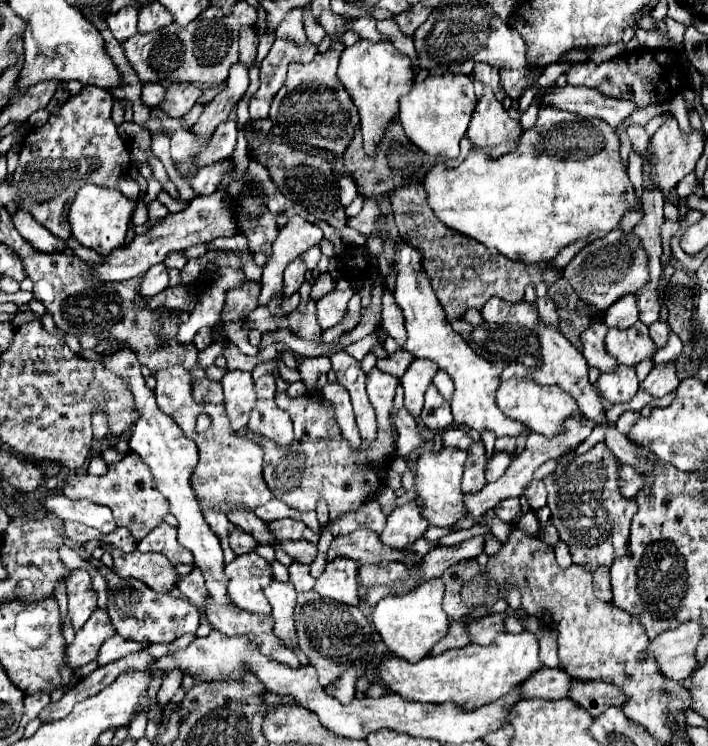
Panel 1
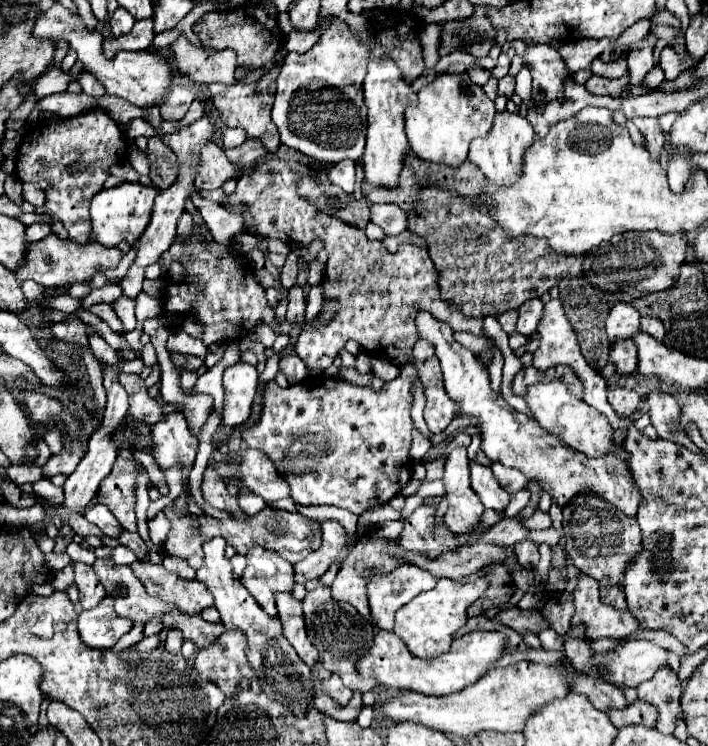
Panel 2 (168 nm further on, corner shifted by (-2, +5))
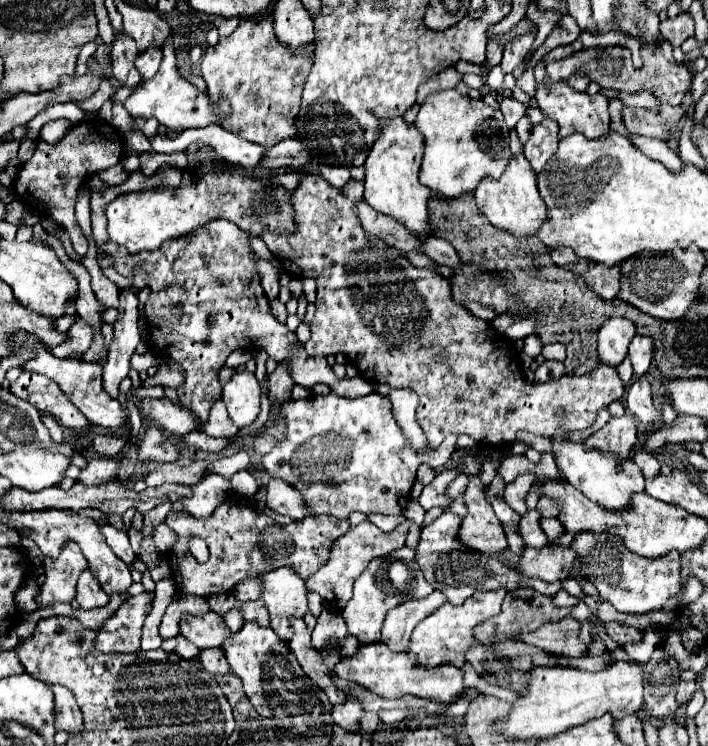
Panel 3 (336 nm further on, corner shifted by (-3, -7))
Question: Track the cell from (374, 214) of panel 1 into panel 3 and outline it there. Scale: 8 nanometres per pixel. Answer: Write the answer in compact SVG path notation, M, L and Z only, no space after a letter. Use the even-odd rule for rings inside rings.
M417 236L417 240L421 242L421 250L423 250L423 254L427 254L433 262L437 262L437 264L445 264L445 266L449 266L449 268L457 268L457 266L461 266L461 260L459 260L459 256L457 256L457 252L453 250L453 246L447 242L447 240L441 240L441 238L419 238Z

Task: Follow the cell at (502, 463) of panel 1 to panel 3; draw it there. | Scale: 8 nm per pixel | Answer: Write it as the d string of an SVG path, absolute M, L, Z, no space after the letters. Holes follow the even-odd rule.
M521 474L513 482L505 484L505 500L521 516L527 512L525 496L527 496L527 492L531 488L531 480L535 480L535 474Z

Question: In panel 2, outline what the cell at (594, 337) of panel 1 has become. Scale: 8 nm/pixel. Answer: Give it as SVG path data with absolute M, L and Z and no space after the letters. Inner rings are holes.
M616 340L610 350L610 360L616 362L618 374L634 374L638 368L638 352L632 340Z

